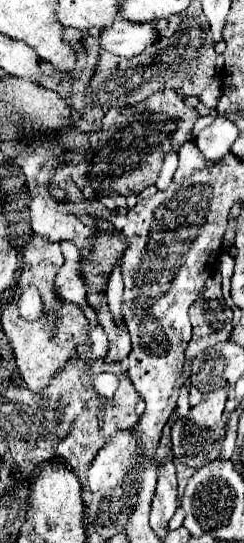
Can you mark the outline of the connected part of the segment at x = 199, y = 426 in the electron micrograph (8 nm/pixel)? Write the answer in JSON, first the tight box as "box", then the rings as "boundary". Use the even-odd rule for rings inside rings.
{"box":[171,389,225,469],"boundary":[[[225,389],[209,391],[203,395],[201,403],[191,407],[189,415],[183,419],[177,419],[171,427],[171,441],[173,441],[173,455],[181,463],[199,469],[211,461],[215,461],[221,455],[221,435],[225,431],[223,425],[223,407],[225,407]]]}

